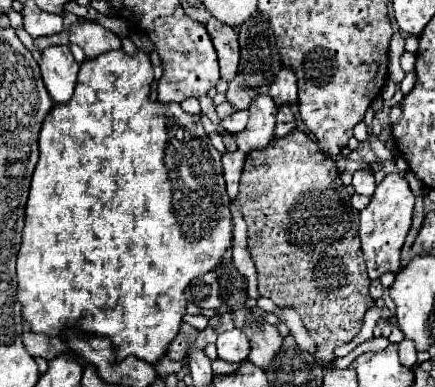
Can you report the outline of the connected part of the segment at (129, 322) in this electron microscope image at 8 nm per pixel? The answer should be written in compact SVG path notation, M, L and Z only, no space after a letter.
M124 49L102 53L94 59L86 59L80 65L78 83L74 95L64 105L54 105L46 115L40 129L40 159L32 175L30 197L25 209L25 225L22 231L22 245L16 259L18 269L18 287L20 287L20 305L24 319L32 325L34 333L44 335L62 335L66 327L82 329L86 333L98 333L110 337L114 341L118 361L136 355L146 363L156 363L166 355L166 347L176 337L182 325L182 315L186 313L184 287L194 279L208 271L212 271L228 245L232 243L232 221L228 209L228 195L222 177L220 153L212 147L202 121L198 115L186 113L178 103L160 103L150 101L150 85L154 81L154 67L150 55L138 49L134 55L128 55Z

